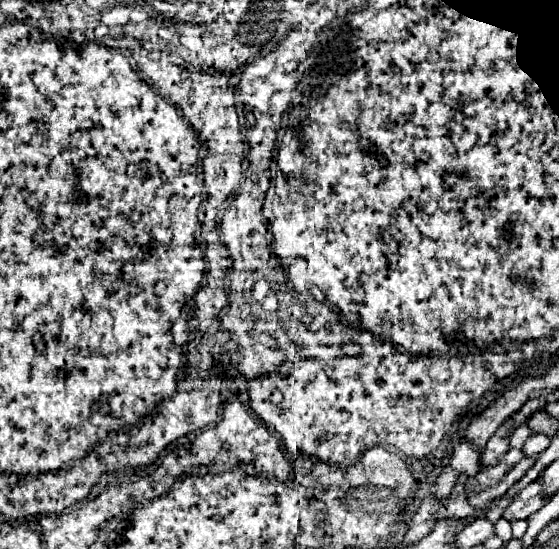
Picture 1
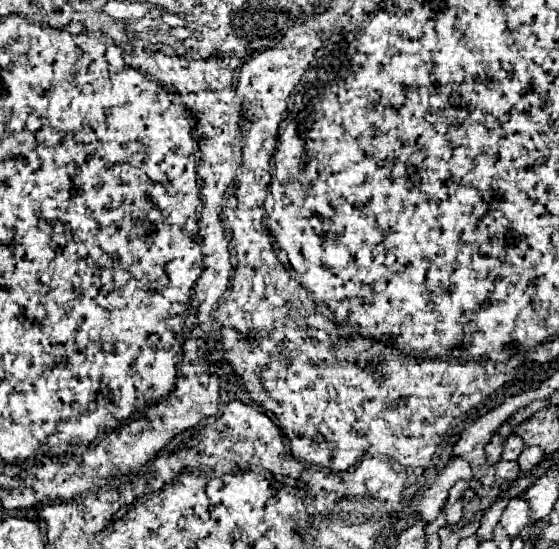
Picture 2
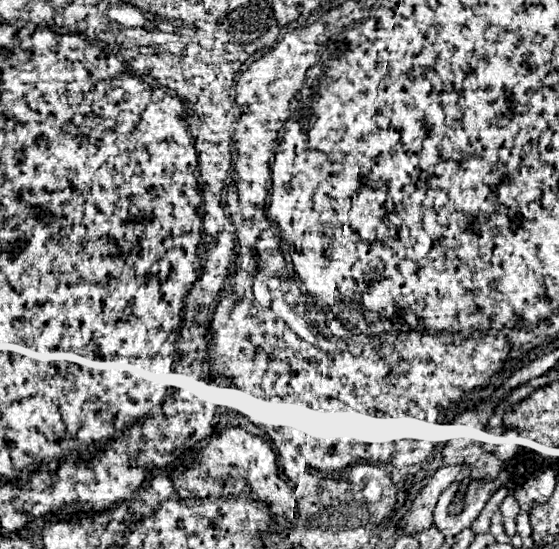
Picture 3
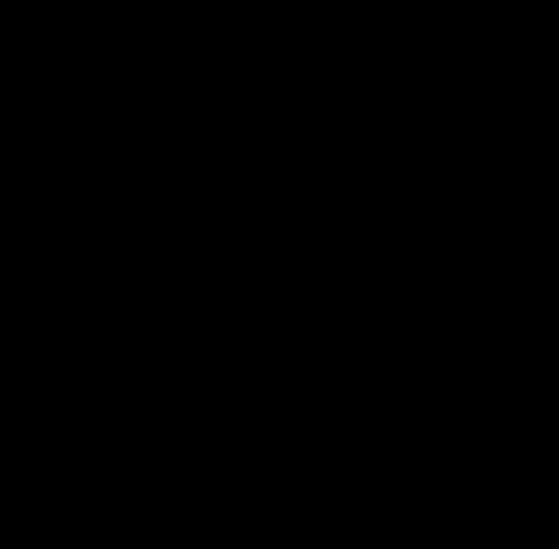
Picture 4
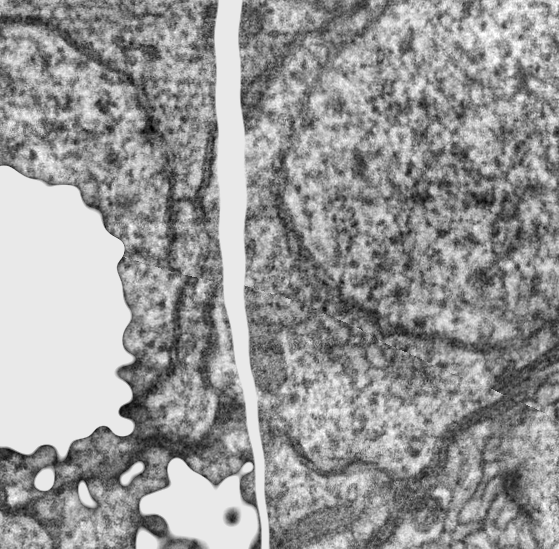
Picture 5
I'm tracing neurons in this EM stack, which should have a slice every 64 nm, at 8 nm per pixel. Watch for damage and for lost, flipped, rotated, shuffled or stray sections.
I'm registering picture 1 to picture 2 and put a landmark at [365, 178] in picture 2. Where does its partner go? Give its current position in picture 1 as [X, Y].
[365, 169]

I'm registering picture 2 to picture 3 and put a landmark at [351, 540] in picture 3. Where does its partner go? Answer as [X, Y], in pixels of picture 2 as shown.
[352, 534]

